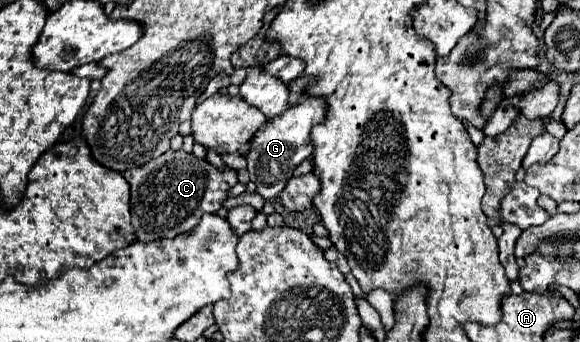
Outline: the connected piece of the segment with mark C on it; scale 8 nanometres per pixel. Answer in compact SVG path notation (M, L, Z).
M167 150L161 158L153 158L145 166L137 166L137 170L127 170L125 180L131 186L131 224L135 228L135 240L151 242L181 236L197 226L203 214L217 214L223 208L223 202L229 198L229 188L237 184L237 170L233 168L217 168L207 158L197 158L191 152L183 150Z

